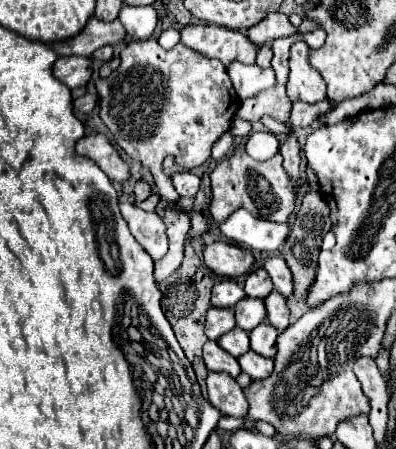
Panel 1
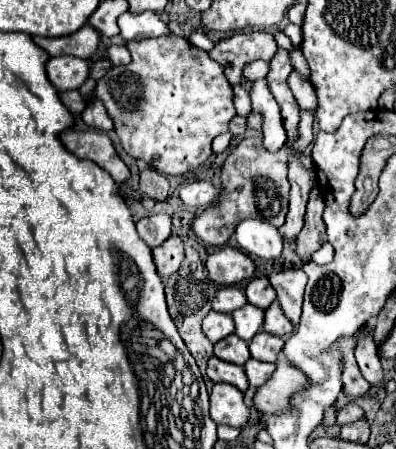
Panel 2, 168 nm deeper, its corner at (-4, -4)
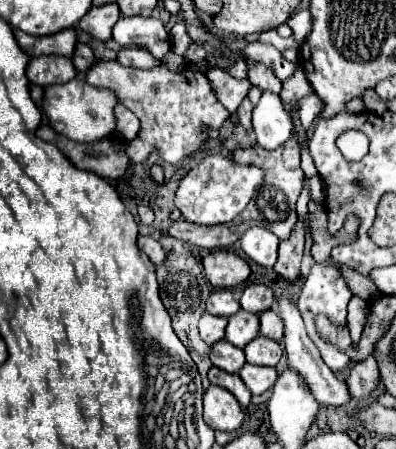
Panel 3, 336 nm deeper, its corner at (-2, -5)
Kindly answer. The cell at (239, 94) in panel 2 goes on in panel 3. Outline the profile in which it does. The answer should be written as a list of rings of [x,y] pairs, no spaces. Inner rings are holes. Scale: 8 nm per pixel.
[[[218,67],[210,69],[206,75],[212,81],[212,87],[214,87],[218,99],[226,105],[226,109],[230,113],[234,113],[248,93],[249,80],[230,77],[226,71],[222,71]]]

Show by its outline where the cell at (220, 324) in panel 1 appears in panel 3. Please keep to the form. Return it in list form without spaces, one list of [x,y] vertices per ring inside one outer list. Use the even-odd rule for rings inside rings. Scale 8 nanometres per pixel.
[[[204,313],[204,317],[200,319],[200,337],[208,345],[214,345],[216,341],[224,339],[226,325],[228,325],[228,319],[226,317],[214,317],[210,313]]]

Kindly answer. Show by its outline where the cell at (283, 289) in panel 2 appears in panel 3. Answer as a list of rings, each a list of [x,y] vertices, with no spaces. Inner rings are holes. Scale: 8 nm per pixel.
[[[278,297],[276,299],[276,311],[284,321],[284,347],[286,347],[286,355],[288,355],[288,365],[298,369],[298,373],[302,373],[302,377],[306,377],[306,383],[310,385],[310,389],[312,389],[312,393],[314,393],[314,397],[320,405],[344,407],[350,401],[348,385],[344,381],[340,381],[338,375],[330,373],[330,369],[322,361],[320,353],[314,349],[314,343],[306,335],[306,327],[304,327],[304,321],[302,321],[300,313],[298,313],[296,301],[292,301],[288,297]]]

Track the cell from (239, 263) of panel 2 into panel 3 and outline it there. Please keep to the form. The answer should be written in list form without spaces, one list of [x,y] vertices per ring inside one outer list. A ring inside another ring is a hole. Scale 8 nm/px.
[[[212,251],[202,265],[208,281],[218,289],[232,289],[250,277],[248,263],[232,251]]]

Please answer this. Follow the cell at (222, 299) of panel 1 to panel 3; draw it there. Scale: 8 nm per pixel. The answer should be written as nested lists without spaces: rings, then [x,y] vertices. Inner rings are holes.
[[[218,289],[214,291],[208,301],[206,301],[206,311],[212,315],[220,315],[220,317],[230,317],[236,311],[240,311],[240,303],[234,299],[230,289]]]

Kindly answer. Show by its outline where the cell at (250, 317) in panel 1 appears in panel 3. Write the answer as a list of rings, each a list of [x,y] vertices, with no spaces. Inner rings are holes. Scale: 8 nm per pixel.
[[[240,309],[232,317],[228,317],[226,339],[236,347],[244,347],[246,343],[250,343],[254,337],[258,337],[258,331],[260,331],[260,321],[256,313]]]

